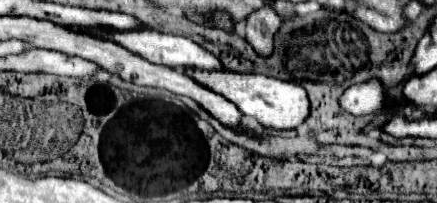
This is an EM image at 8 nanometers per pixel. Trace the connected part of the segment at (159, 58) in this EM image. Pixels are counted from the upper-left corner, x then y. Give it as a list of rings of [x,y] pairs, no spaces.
[[[88,30],[92,34],[110,38],[114,42],[118,42],[120,46],[128,48],[130,52],[136,52],[138,56],[142,56],[144,60],[152,62],[152,64],[162,64],[162,66],[170,66],[170,68],[198,68],[198,70],[222,70],[222,62],[212,56],[208,50],[204,50],[202,46],[198,46],[196,42],[184,38],[184,36],[174,36],[174,34],[164,34],[158,30],[132,30],[132,32],[124,32],[124,34],[114,34],[114,32],[106,32],[106,30]]]

